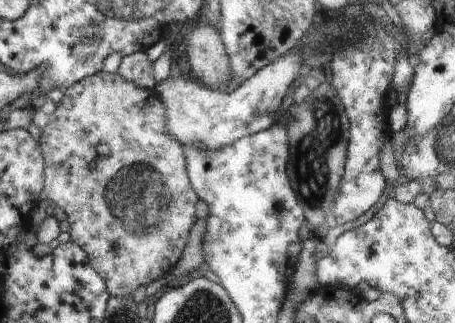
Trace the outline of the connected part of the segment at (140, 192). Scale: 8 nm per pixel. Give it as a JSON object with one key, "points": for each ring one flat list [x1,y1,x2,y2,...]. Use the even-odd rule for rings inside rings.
{"points":[[101,71,94,76,84,77,82,80,72,84,67,89,63,89,63,97,57,103,56,109,49,114,49,121,44,128,41,128,40,146,44,158,44,188,43,197,50,202,58,204,70,223,70,238,72,242,78,244,88,255,90,266,106,280,108,294,112,296,132,296,139,286,150,286,154,289,154,284,158,284,158,279,162,282,162,277,170,273,180,257,188,242,190,229,196,222,196,203,198,196,193,191,186,170,186,156,184,156,183,146,166,132,166,114,164,114,164,104,158,98,158,91,154,89,144,90,127,80,124,80,118,73,106,73],[106,144,110,148,110,156,100,156,98,146]]}

